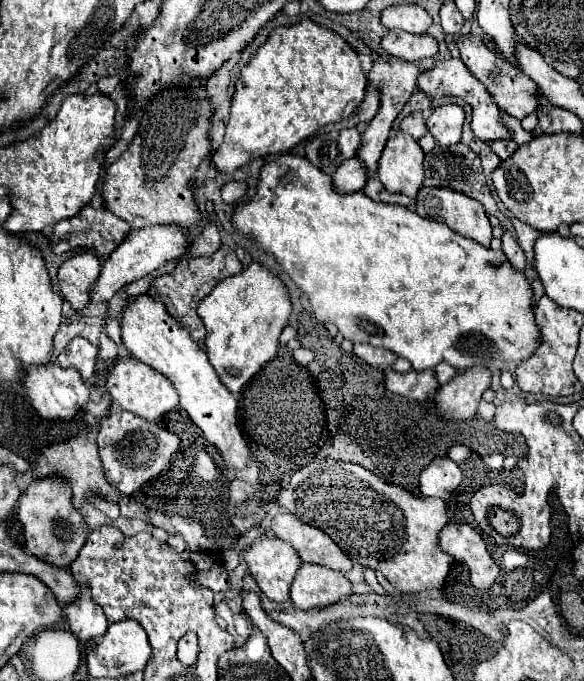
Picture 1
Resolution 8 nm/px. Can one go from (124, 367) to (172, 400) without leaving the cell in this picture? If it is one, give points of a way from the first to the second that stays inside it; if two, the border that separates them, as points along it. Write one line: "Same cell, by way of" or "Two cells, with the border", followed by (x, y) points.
Same cell, by way of (132, 369), (151, 402)

